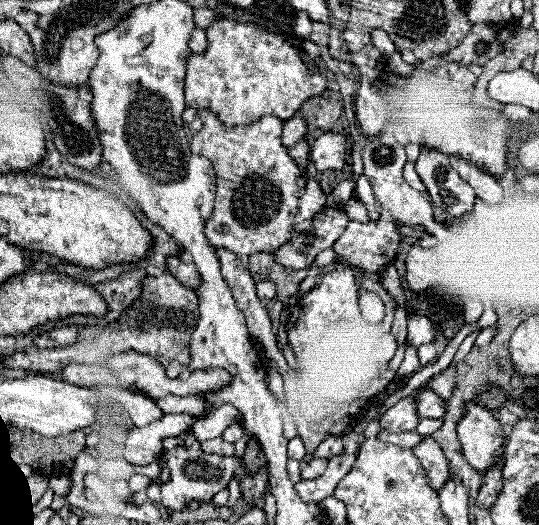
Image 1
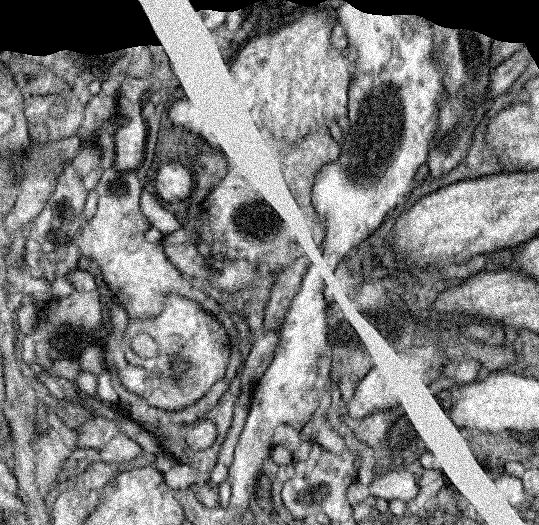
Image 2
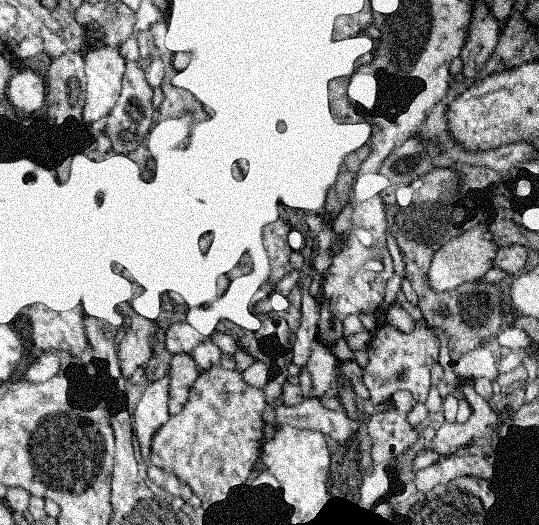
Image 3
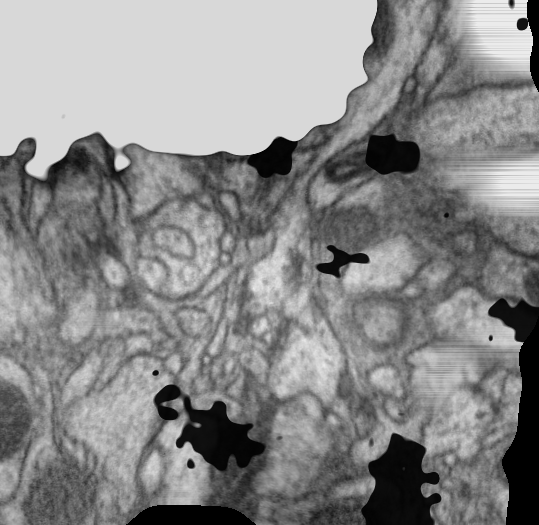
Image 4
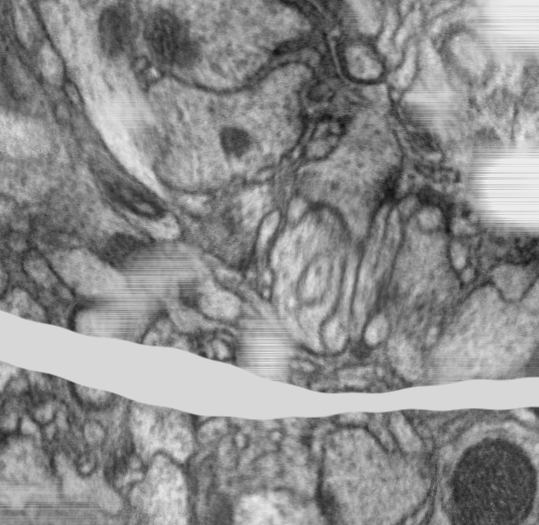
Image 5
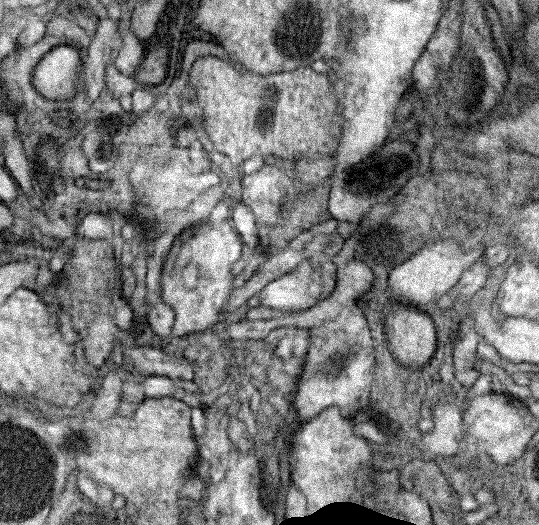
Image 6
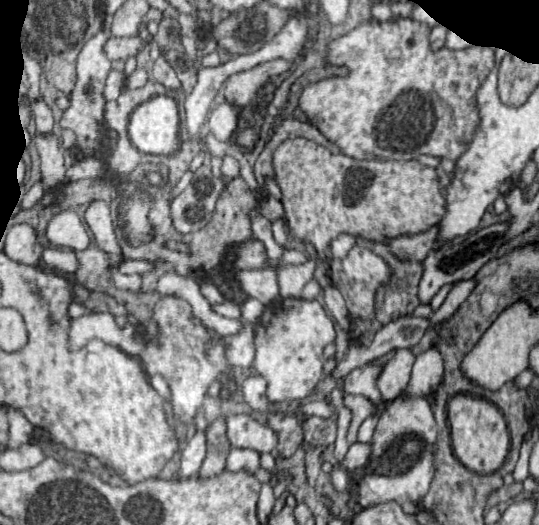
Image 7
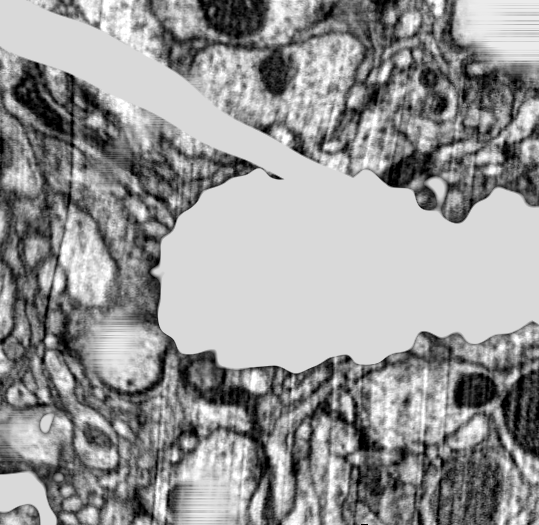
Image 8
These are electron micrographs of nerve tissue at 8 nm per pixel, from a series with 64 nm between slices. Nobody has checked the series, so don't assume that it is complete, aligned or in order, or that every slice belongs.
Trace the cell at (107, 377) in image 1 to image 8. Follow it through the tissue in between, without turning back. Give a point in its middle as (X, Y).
(50, 280)

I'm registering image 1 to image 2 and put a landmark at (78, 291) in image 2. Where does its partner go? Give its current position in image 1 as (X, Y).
(427, 257)

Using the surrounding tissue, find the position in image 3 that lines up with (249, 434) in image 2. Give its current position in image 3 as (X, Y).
(323, 326)

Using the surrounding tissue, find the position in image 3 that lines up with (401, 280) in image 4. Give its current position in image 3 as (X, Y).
(485, 264)

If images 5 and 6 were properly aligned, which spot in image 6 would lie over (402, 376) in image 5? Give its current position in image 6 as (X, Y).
(97, 366)

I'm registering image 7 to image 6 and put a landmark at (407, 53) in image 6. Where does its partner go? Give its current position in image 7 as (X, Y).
(517, 156)

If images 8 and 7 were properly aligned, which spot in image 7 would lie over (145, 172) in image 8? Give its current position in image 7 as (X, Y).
(462, 249)

